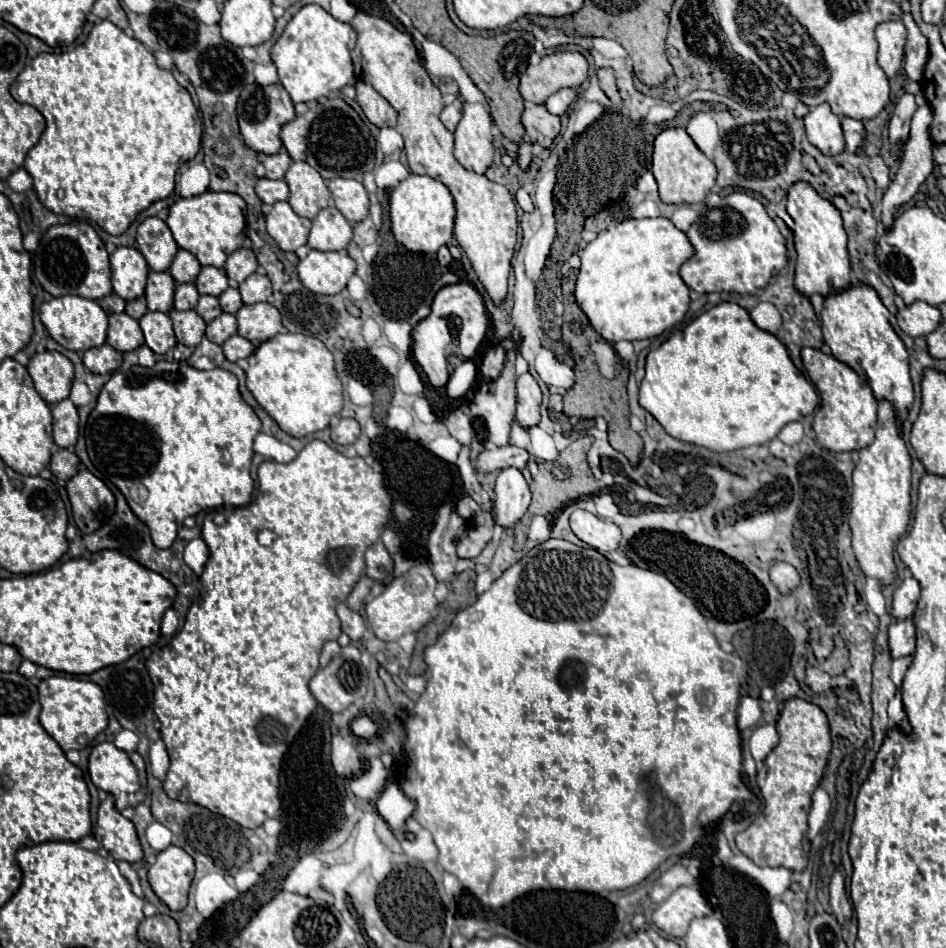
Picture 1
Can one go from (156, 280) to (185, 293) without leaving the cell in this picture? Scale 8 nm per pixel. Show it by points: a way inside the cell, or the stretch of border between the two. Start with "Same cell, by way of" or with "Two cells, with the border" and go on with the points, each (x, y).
Two cells, with the border (173, 309), (173, 299), (177, 284)

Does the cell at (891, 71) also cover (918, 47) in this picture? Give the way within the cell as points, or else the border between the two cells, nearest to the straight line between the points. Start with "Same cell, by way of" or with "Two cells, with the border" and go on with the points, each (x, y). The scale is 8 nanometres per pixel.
Two cells, with the border (901, 20), (904, 23), (904, 26), (907, 30), (906, 45), (904, 48), (905, 60), (903, 61), (902, 72)

